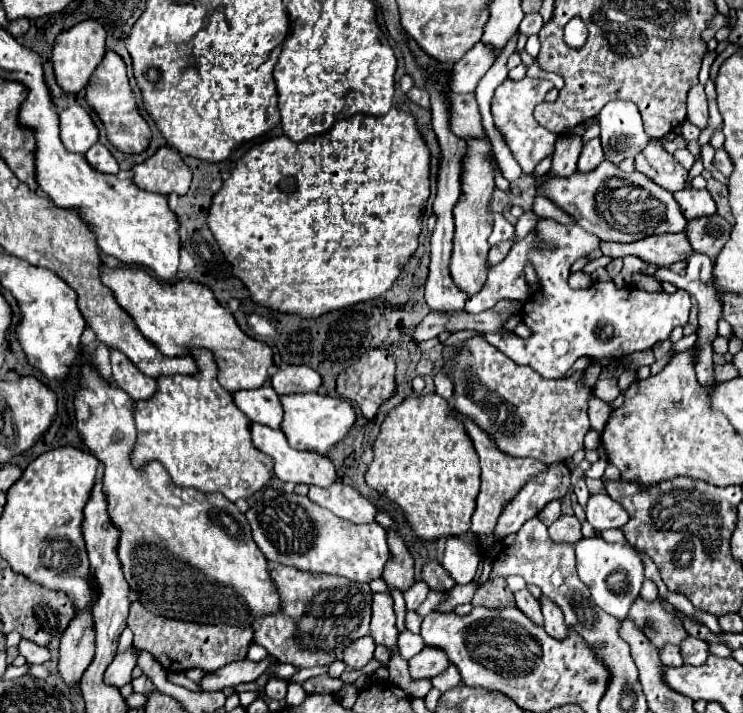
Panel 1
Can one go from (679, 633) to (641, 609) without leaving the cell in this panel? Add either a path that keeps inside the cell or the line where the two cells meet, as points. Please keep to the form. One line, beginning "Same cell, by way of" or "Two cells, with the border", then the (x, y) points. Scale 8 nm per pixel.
Same cell, by way of (662, 617)

